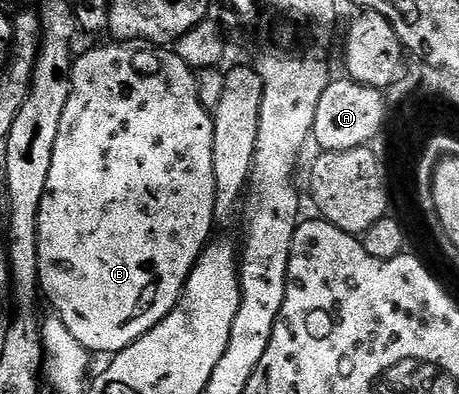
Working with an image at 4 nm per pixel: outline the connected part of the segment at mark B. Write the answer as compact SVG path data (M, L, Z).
M108 42L105 48L92 48L75 57L72 61L72 89L70 98L66 98L66 108L62 110L62 120L58 122L58 138L54 138L54 158L50 158L50 178L46 178L46 190L42 194L42 206L38 210L38 270L40 271L40 291L43 299L49 305L58 310L62 322L66 324L70 333L92 354L97 352L108 352L115 354L130 346L138 338L142 338L150 331L155 324L162 322L166 314L180 301L180 295L184 293L184 284L196 259L202 254L202 250L213 239L212 224L217 223L216 219L216 183L214 182L214 116L211 111L204 109L204 104L199 100L200 88L196 85L197 73L193 68L179 57L175 50L169 50L164 46L133 46L128 42Z

